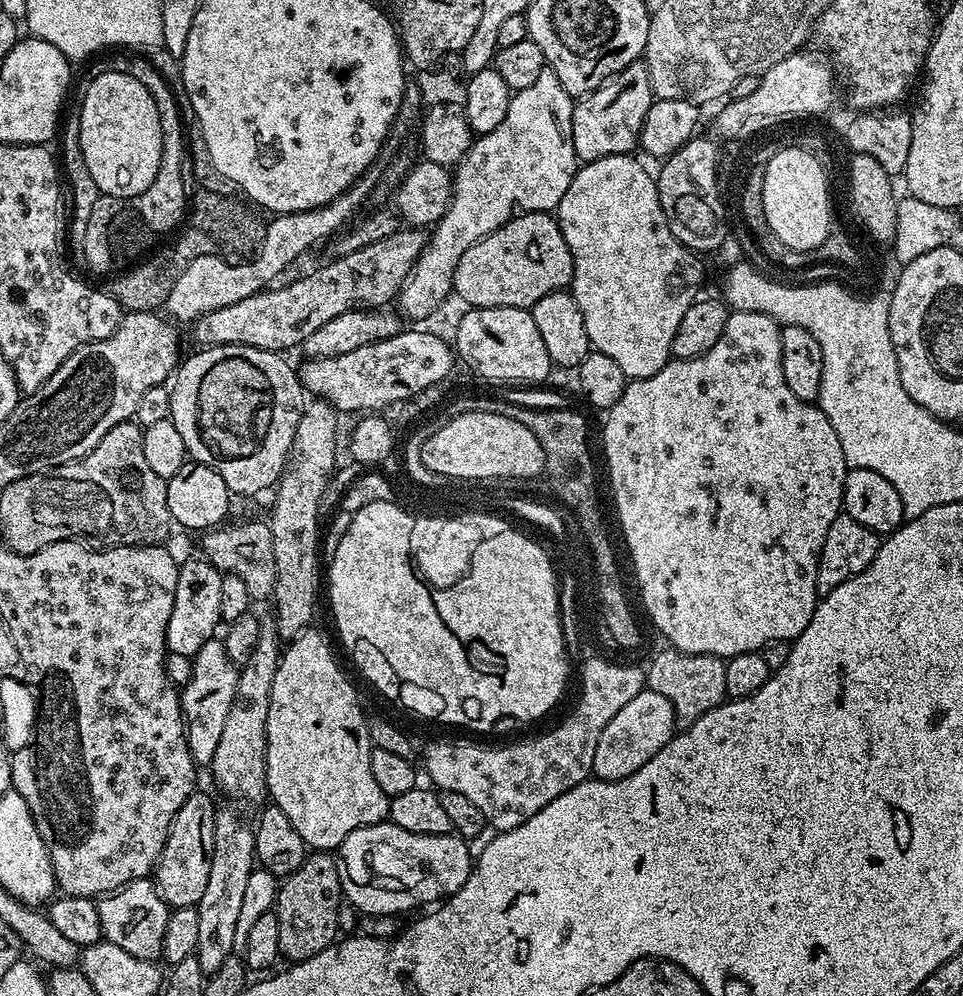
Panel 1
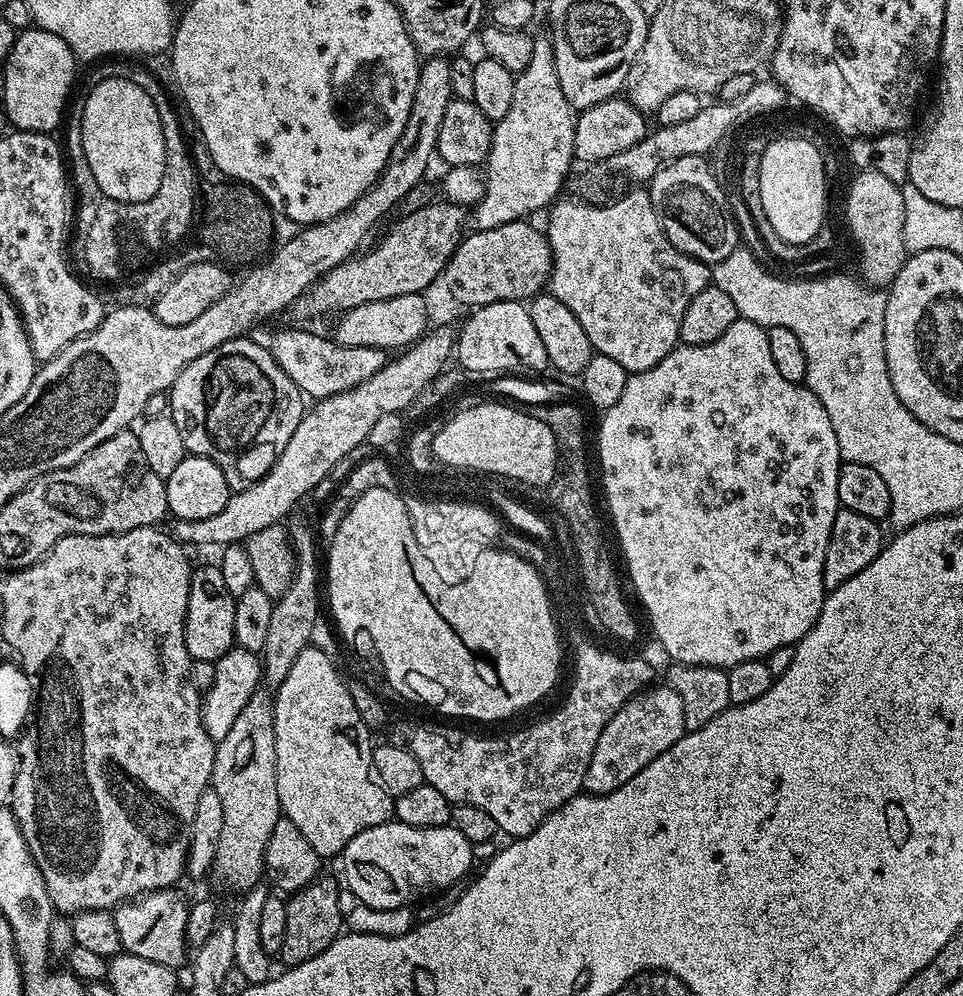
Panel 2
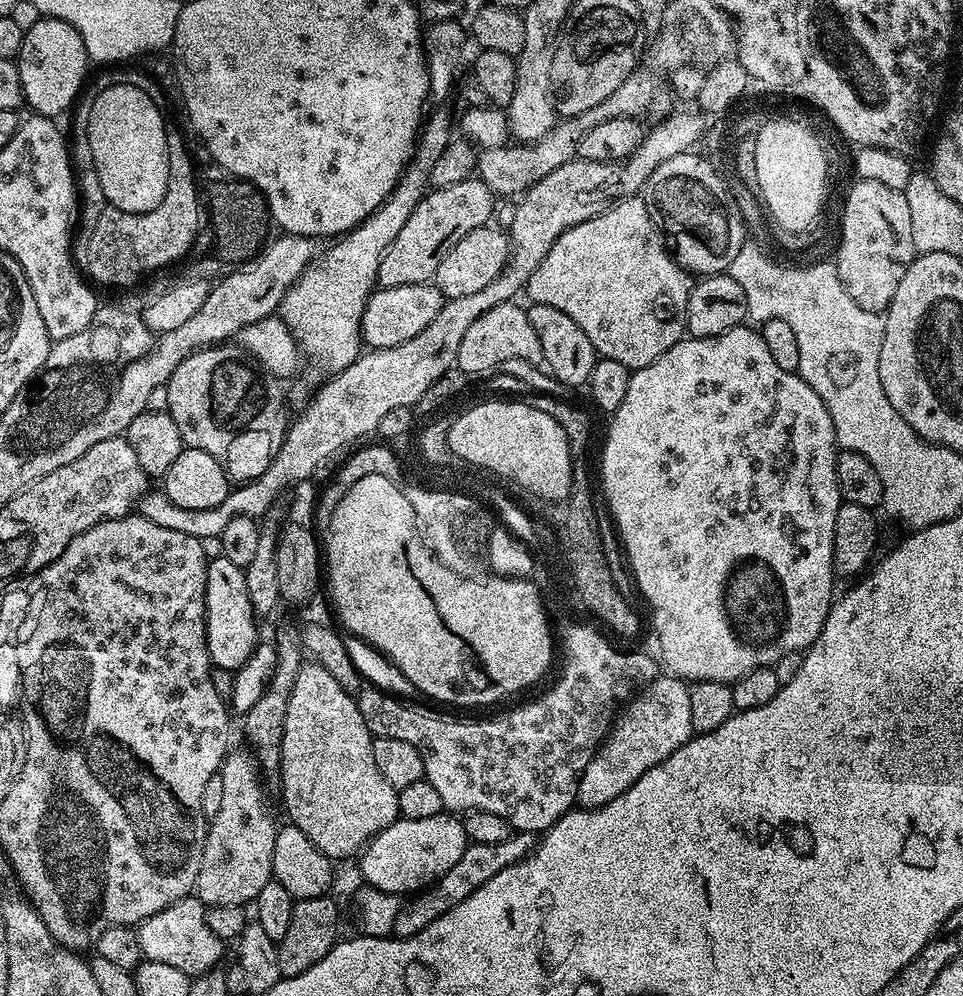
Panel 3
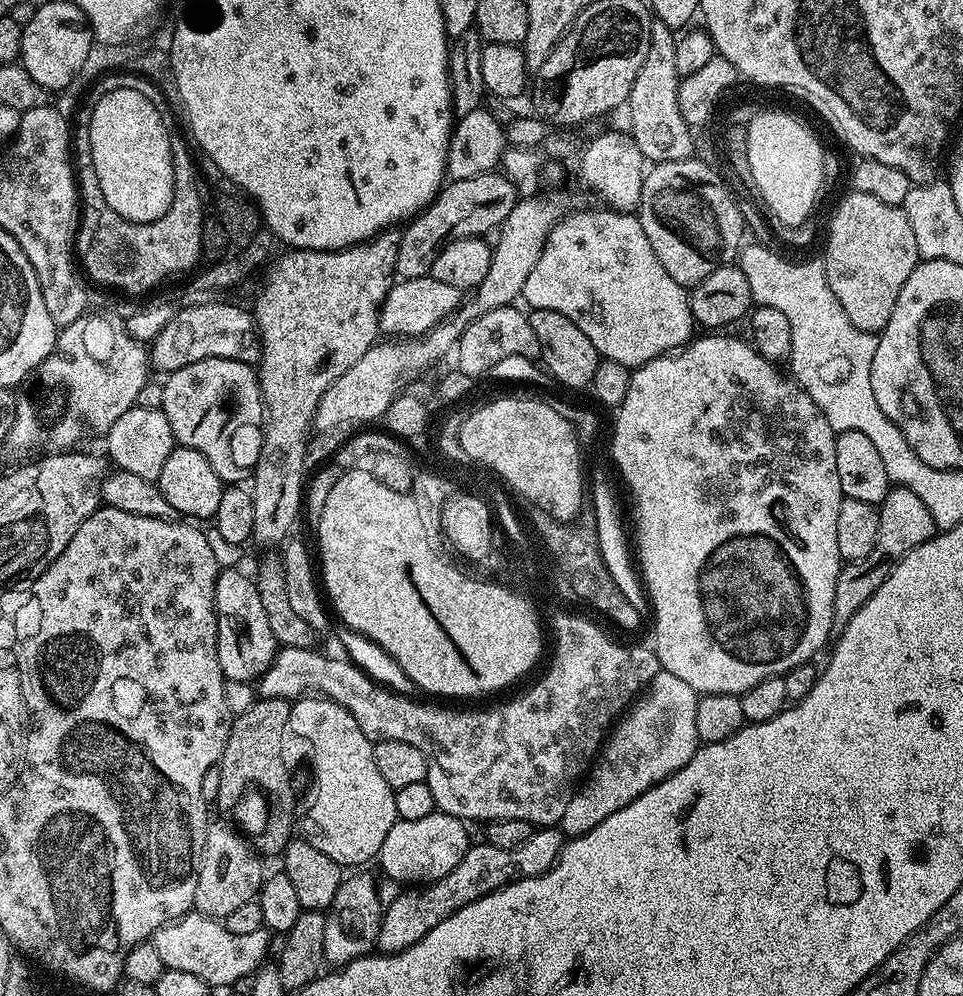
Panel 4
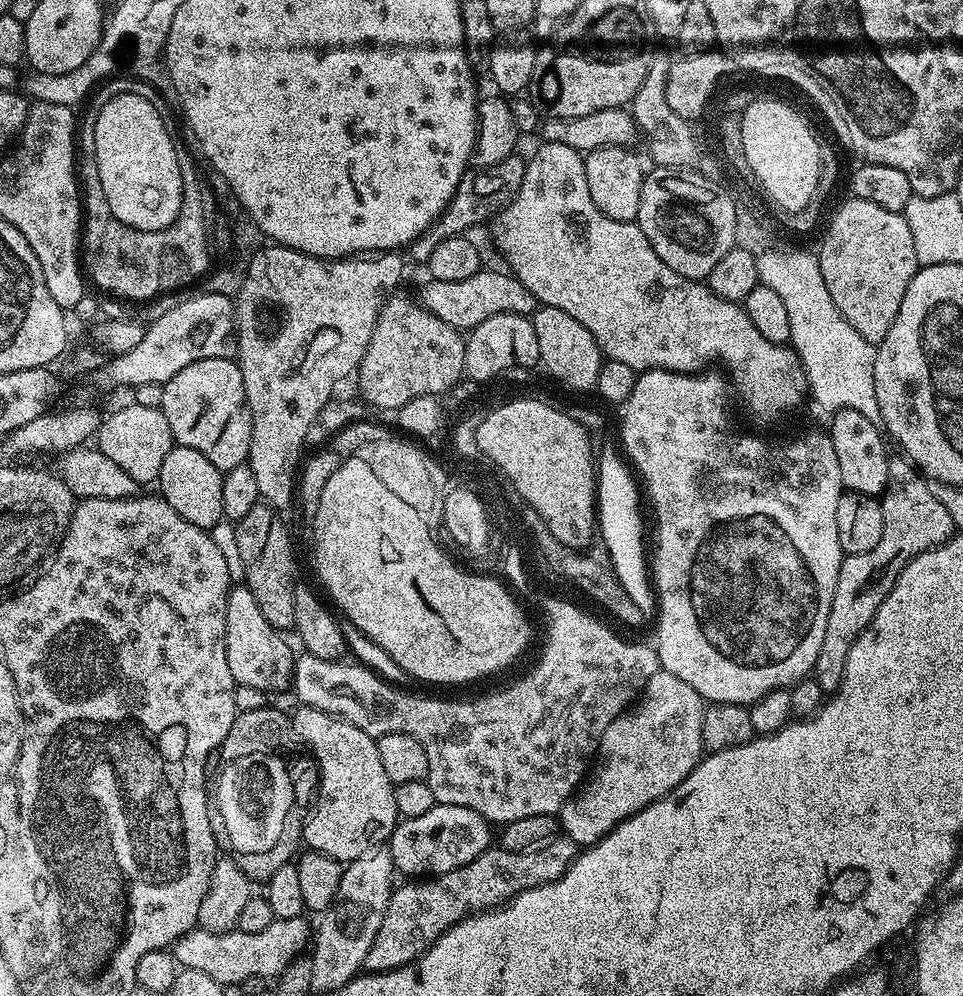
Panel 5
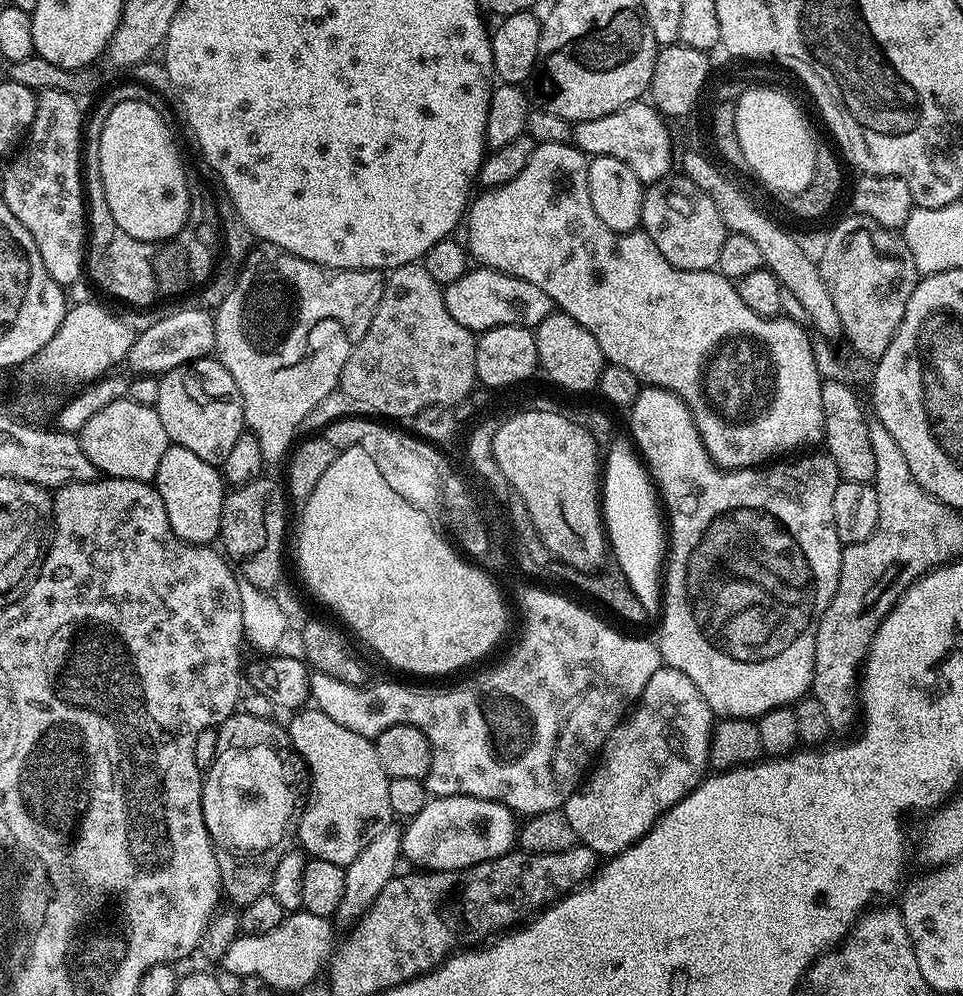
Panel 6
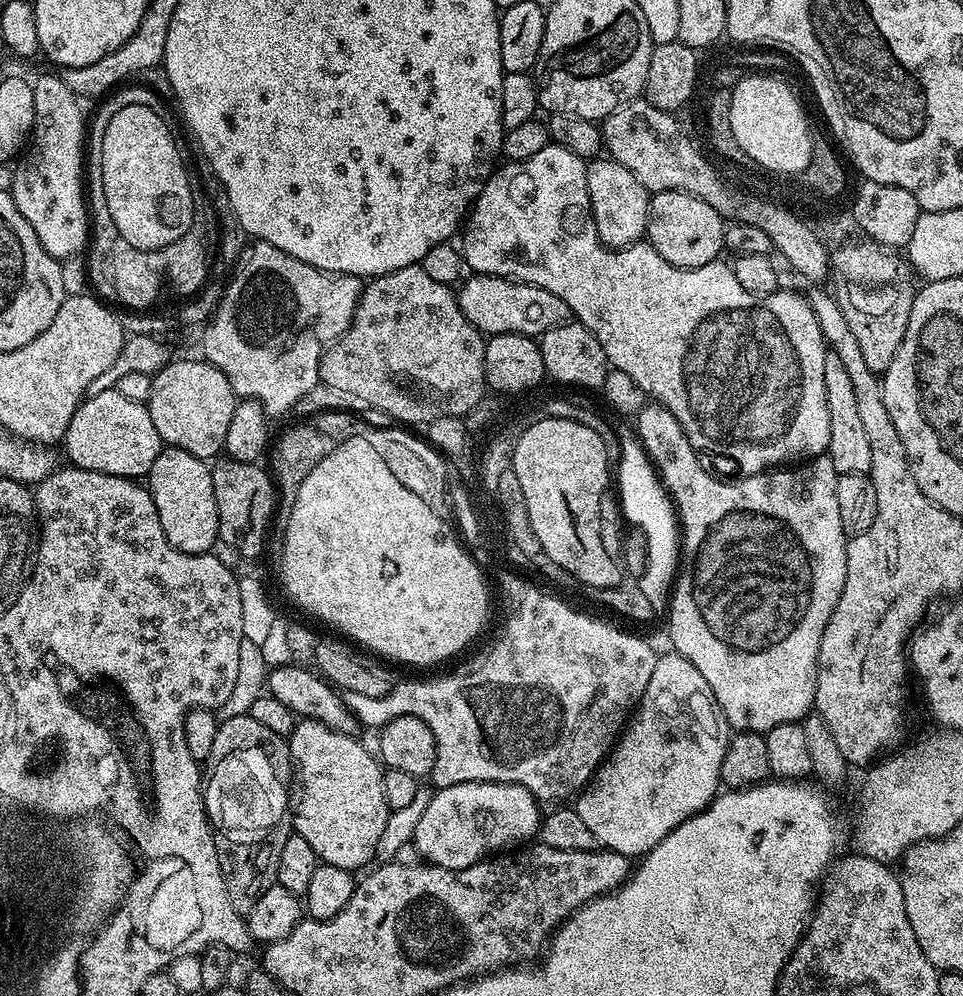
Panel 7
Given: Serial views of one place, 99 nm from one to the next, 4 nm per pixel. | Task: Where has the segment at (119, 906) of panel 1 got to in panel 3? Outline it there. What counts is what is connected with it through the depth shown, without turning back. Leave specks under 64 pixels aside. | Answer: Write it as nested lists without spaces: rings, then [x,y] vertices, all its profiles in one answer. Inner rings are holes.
[[[189,894],[183,900],[174,902],[168,908],[163,908],[158,914],[139,925],[138,935],[144,951],[144,960],[163,962],[166,966],[174,966],[182,970],[182,974],[193,978],[213,971],[216,964],[224,956],[225,941],[210,930],[206,922],[206,907],[195,895]]]

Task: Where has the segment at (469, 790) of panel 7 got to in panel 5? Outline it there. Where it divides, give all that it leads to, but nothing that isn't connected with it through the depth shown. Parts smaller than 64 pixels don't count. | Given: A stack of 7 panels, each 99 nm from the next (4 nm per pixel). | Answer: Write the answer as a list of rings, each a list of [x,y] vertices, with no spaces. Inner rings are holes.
[[[435,804],[419,818],[400,820],[390,837],[392,867],[397,873],[405,872],[408,878],[441,876],[458,866],[474,862],[493,843],[494,832],[489,821],[466,806]]]

